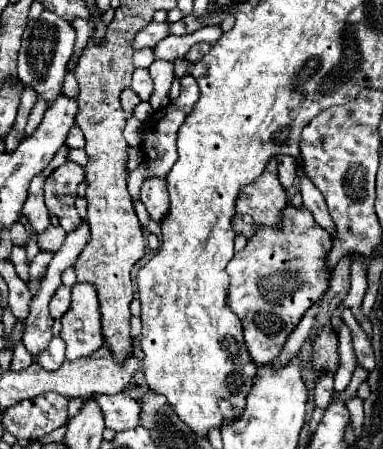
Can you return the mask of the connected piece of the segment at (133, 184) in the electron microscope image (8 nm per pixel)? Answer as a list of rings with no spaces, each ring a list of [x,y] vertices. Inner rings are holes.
[[[142,160],[140,166],[138,166],[136,170],[132,170],[130,176],[128,176],[128,190],[130,190],[132,200],[138,200],[140,186],[142,186],[142,182],[144,182],[144,178],[146,178],[146,170],[148,170],[148,162]]]

